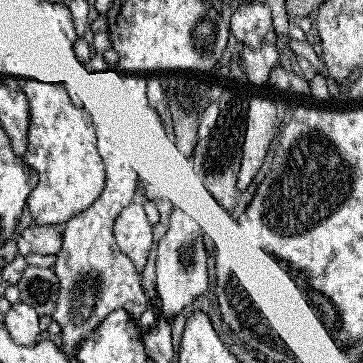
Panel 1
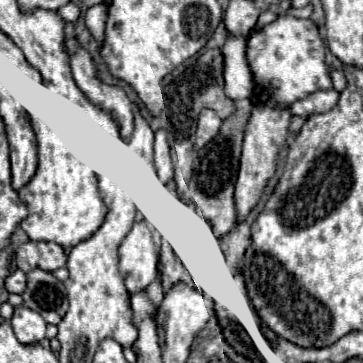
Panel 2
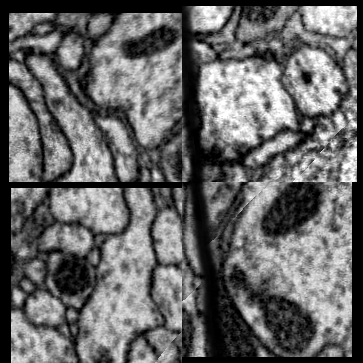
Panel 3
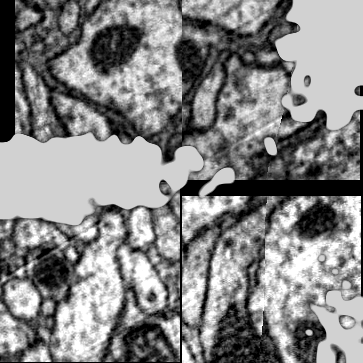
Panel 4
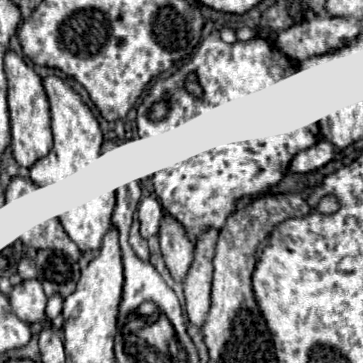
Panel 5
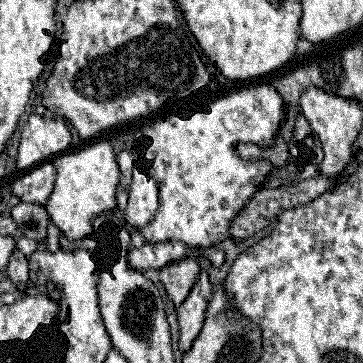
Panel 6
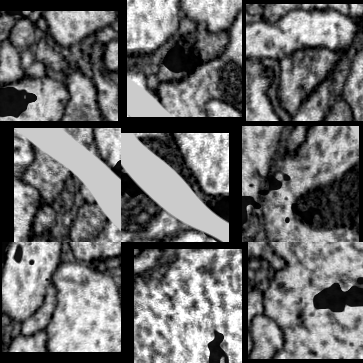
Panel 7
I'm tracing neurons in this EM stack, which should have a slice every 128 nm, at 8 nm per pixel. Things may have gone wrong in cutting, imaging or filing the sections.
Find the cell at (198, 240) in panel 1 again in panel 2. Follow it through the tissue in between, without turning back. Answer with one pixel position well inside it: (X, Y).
(185, 311)

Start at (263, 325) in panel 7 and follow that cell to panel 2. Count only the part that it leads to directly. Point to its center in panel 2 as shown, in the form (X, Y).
(138, 260)

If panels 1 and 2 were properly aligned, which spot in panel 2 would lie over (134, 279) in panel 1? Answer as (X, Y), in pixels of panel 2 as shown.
(130, 310)

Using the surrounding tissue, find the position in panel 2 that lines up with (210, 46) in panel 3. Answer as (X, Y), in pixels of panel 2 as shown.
(255, 10)

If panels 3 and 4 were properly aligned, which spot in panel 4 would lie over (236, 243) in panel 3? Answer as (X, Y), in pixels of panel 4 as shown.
(255, 281)

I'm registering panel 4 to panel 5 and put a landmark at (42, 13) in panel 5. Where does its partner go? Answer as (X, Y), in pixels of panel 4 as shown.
(65, 44)

